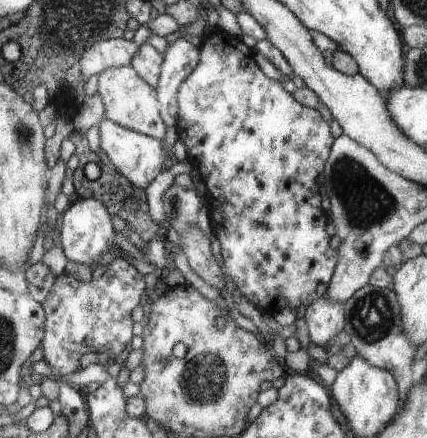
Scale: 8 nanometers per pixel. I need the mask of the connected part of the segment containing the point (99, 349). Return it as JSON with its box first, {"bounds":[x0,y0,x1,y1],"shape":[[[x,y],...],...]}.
{"bounds":[41,256,144,375],"shape":[[[113,256],[99,278],[88,282],[78,280],[64,272],[55,278],[42,306],[48,319],[46,334],[41,342],[44,358],[58,374],[70,375],[92,364],[123,364],[132,351],[132,308],[140,304],[144,292],[144,276],[141,271],[121,256]]]}

